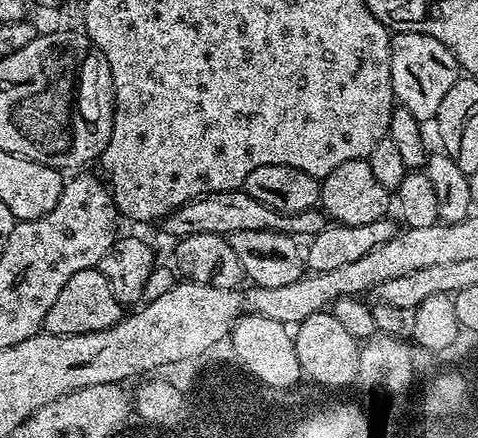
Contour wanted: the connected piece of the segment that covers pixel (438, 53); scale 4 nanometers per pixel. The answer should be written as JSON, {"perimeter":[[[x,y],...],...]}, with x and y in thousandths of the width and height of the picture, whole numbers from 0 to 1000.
{"perimeter":[[[872,73],[828,75],[818,89],[818,171],[828,235],[841,249],[864,256],[881,281],[916,272],[923,228],[931,228],[939,201],[964,174],[960,139],[914,91],[895,78]]]}

